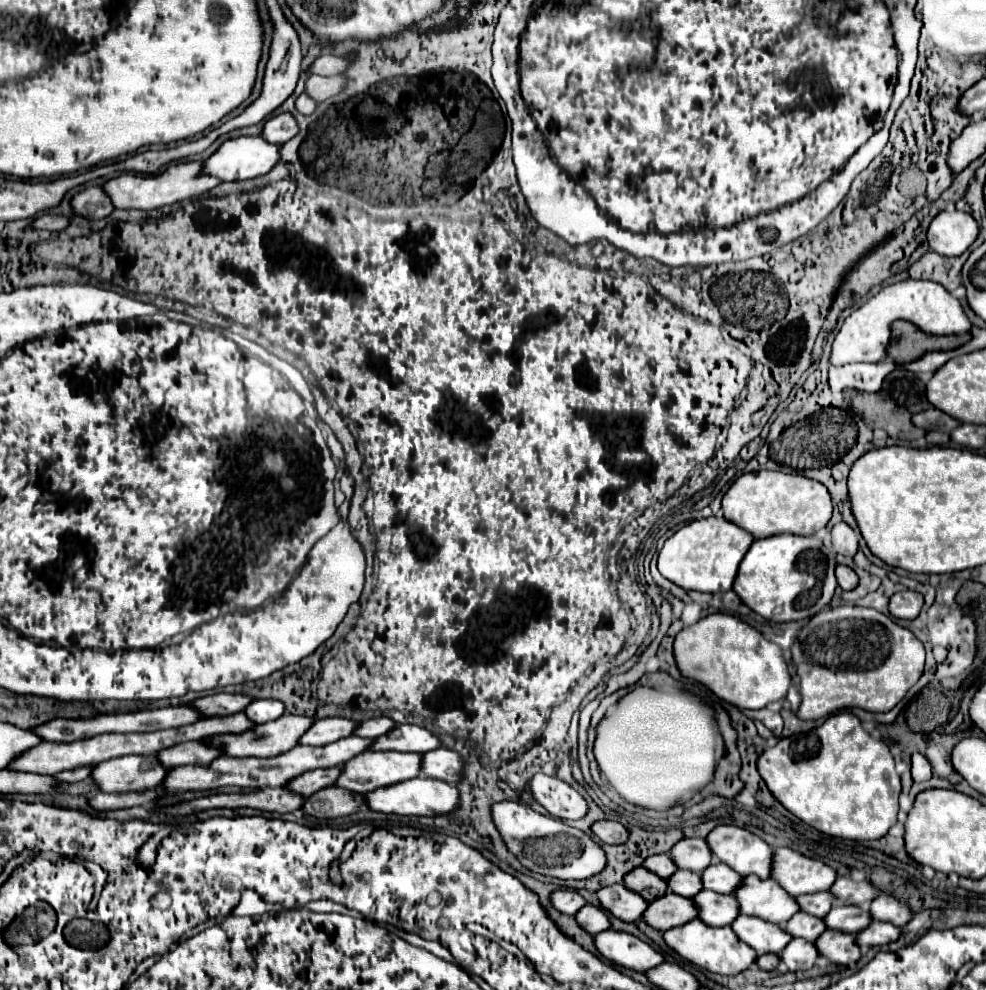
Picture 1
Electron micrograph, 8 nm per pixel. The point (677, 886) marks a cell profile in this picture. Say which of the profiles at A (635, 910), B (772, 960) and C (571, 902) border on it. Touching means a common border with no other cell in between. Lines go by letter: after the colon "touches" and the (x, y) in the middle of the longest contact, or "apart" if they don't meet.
A: apart
B: apart
C: apart

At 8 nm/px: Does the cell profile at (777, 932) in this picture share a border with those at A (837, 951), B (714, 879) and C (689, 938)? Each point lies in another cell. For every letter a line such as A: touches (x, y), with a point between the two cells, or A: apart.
A: apart
B: apart
C: touches (743, 941)

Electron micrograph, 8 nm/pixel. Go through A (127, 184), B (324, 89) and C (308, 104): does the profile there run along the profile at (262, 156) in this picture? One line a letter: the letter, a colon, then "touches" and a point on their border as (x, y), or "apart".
A: touches (209, 174)
B: apart
C: apart

